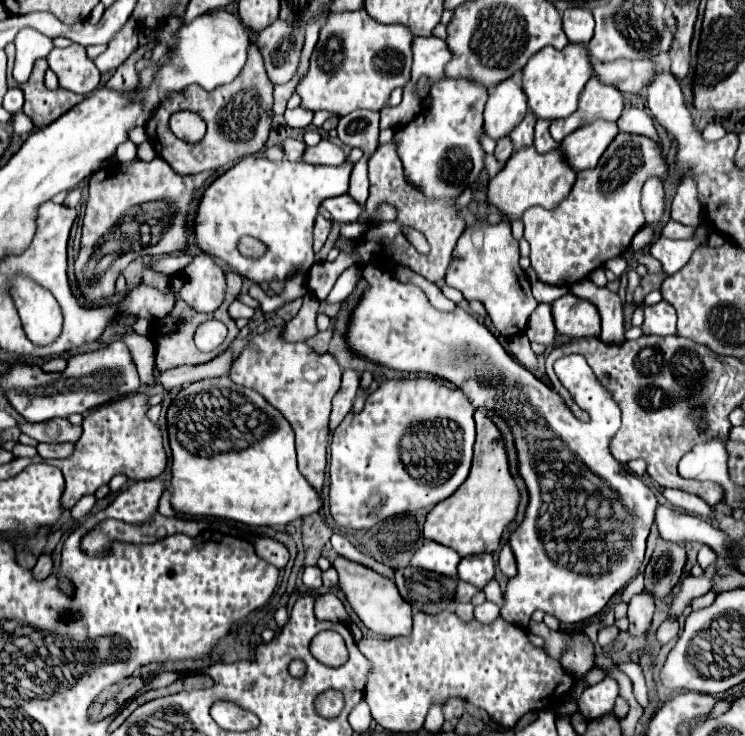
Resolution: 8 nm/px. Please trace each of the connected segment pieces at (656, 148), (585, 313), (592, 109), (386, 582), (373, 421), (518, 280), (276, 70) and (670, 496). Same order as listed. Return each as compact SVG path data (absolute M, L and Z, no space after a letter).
M618 132L618 136L612 140L612 144L606 148L604 156L600 158L598 166L592 170L582 170L576 174L576 182L572 186L572 192L568 198L554 210L544 208L530 208L524 216L524 238L530 244L530 260L532 268L536 270L538 278L546 284L554 286L572 286L584 278L588 278L590 272L604 266L606 260L618 258L628 250L630 240L634 238L634 232L644 226L644 214L640 208L640 194L642 186L650 176L664 176L668 172L668 162L662 158L662 146L650 140L648 136L640 134L626 134Z
M570 292L552 304L552 316L556 330L562 336L568 338L600 336L600 314L596 306Z
M590 78L588 84L584 86L580 100L578 100L578 110L562 120L554 120L550 124L550 134L556 142L562 142L564 136L570 132L602 118L616 122L618 116L624 110L624 98L614 86L604 86L596 78Z
M342 556L334 558L334 568L340 576L340 586L342 586L342 592L346 594L346 600L350 602L354 612L360 616L360 620L372 632L386 636L386 638L410 636L412 608L410 608L410 604L406 604L406 600L402 600L396 584L390 578L386 578L386 576L374 572L372 568L358 564L358 562L350 562L348 558L342 558Z
M416 376L416 378L408 378L408 380L386 380L382 382L368 398L364 404L364 410L360 414L350 412L342 424L334 430L334 438L330 444L330 514L336 520L336 524L344 530L368 530L372 528L376 522L388 518L388 516L396 516L396 514L410 514L416 510L430 510L432 506L436 506L438 502L446 500L446 496L454 494L454 490L468 478L470 472L470 464L472 464L472 446L474 446L474 408L470 404L470 400L466 400L466 396L462 396L462 392L458 392L458 388L450 388L452 384L438 380L434 376Z
M476 222L458 238L446 276L448 286L460 290L468 302L480 300L496 330L508 338L524 332L530 314L538 306L530 290L530 280L520 268L518 258L518 242L514 240L510 226L488 226L486 222Z
M276 20L270 28L258 34L256 44L262 52L266 74L272 84L284 84L292 80L304 44L304 30L298 32L286 22Z
M666 488L662 494L664 494L664 498L666 498L672 506L676 506L676 508L680 508L680 510L684 510L684 512L698 514L698 516L704 516L704 518L714 520L714 508L708 506L708 504L706 504L702 498L698 498L696 494L688 494L688 492L674 490L674 488Z

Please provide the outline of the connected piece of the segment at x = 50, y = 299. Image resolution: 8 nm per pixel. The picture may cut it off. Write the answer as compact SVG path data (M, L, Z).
M26 276L14 280L10 294L14 296L28 340L38 346L52 344L62 332L62 312L54 296Z

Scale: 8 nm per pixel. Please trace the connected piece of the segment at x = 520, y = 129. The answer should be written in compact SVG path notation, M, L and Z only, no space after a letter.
M528 112L526 118L514 128L514 132L510 134L510 140L512 140L512 144L514 144L514 152L518 152L520 148L528 148L528 146L532 146L534 124L536 124L536 118L534 118L532 112Z

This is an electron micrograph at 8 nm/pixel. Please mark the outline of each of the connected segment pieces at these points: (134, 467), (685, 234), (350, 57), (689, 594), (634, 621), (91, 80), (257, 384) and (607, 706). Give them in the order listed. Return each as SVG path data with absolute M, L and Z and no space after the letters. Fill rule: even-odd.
M140 392L104 404L102 408L86 414L82 422L84 434L74 444L74 452L68 458L46 460L48 464L60 468L66 480L66 490L60 498L62 510L70 510L82 496L94 494L116 474L126 474L130 480L146 480L164 472L166 452L162 446L162 434L160 428L146 418L146 410L148 396Z
M670 220L664 228L662 228L662 236L672 238L672 240L680 240L680 238L694 238L696 234L696 226L684 226L680 222Z
M364 8L356 12L336 12L326 18L320 40L310 58L310 70L298 84L302 108L318 112L328 110L340 116L354 110L382 110L394 88L410 82L412 38L406 26L386 26L368 16Z
M716 564L710 566L702 578L694 578L694 576L688 576L684 582L682 582L682 590L676 594L674 602L672 602L672 610L670 610L670 616L680 616L682 610L686 608L686 604L690 604L694 598L710 592L712 588L712 576L716 574Z
M642 592L634 596L628 604L628 634L630 636L644 636L650 630L652 624L652 614L654 614L654 598L648 592Z
M72 44L66 48L54 47L46 60L50 70L58 76L60 86L70 92L86 96L100 84L100 70L96 68L94 60L88 58L84 46Z
M270 328L264 334L254 336L234 360L230 378L236 384L262 394L264 400L290 422L292 430L296 432L298 470L320 494L327 466L328 416L332 398L340 388L342 370L330 354L316 354L304 342L282 342L280 332L282 328Z
M606 676L596 686L586 688L580 698L578 698L578 708L586 720L594 720L596 716L604 716L614 708L614 702L618 698L618 682L610 676Z

